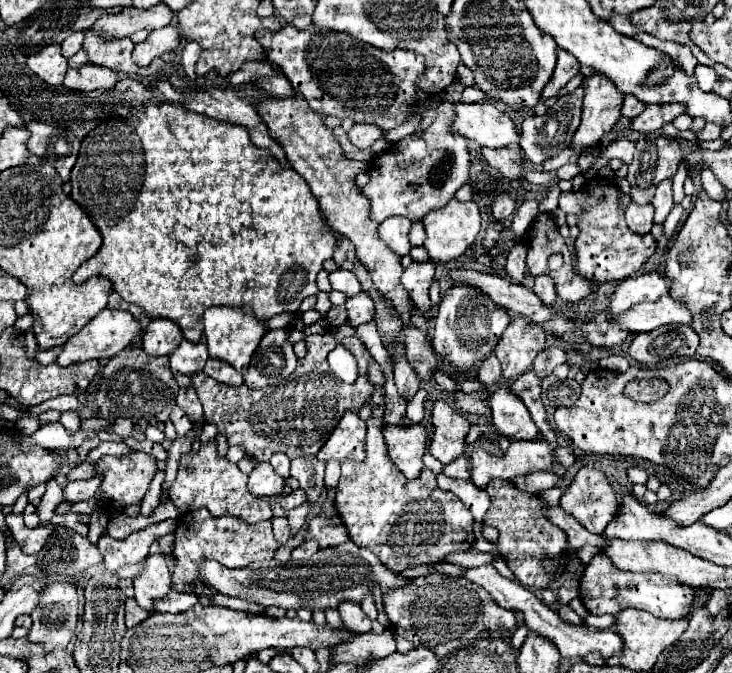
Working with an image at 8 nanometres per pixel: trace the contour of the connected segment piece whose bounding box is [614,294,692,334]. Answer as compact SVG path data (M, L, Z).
M666 294L656 302L636 304L636 308L630 308L630 312L616 316L614 324L622 324L622 328L628 328L638 334L638 332L650 332L664 324L688 326L692 324L692 316L682 300L676 300L670 294Z

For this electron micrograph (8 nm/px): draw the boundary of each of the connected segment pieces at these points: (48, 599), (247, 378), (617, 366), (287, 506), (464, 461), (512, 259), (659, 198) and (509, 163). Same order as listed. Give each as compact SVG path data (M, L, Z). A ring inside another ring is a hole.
M56 580L54 584L50 584L46 594L42 594L42 604L34 608L32 620L34 624L28 632L28 640L44 644L46 652L52 652L56 646L62 646L62 648L68 646L78 622L78 592L72 580Z
M288 328L270 330L254 352L250 366L242 370L244 382L248 388L264 388L276 384L294 372L296 360L298 358L292 350L292 344L288 342Z
M608 356L608 358L602 358L598 364L600 364L600 368L608 368L612 372L626 372L630 368L630 364L624 356Z
M300 488L300 490L294 490L294 492L290 492L290 494L284 494L282 500L280 500L280 506L282 506L284 510L292 510L292 508L304 504L304 502L306 502L306 494L304 494L304 490Z
M466 454L458 456L454 462L444 466L444 474L450 478L460 478L460 480L468 480L470 478L470 458Z
M520 240L514 244L514 248L508 254L506 274L516 284L522 284L526 280L526 246Z
M662 180L662 184L658 184L652 204L656 208L654 222L664 222L666 216L668 216L668 212L674 206L674 200L672 200L672 180Z
M508 144L506 148L482 148L488 164L492 164L496 170L500 170L506 178L520 178L520 170L524 166L522 150L518 144Z

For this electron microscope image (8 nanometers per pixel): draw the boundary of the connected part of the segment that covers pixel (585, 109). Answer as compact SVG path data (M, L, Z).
M592 74L582 82L584 100L582 100L582 124L572 140L572 148L576 152L586 152L594 148L606 134L610 134L612 126L620 118L620 108L624 102L624 94L618 92L616 84L600 76Z

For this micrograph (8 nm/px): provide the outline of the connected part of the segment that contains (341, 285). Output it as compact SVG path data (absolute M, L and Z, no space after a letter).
M338 268L336 272L330 274L330 284L332 284L332 290L344 292L346 296L356 296L362 292L362 286L360 286L356 274L342 270L342 268Z

